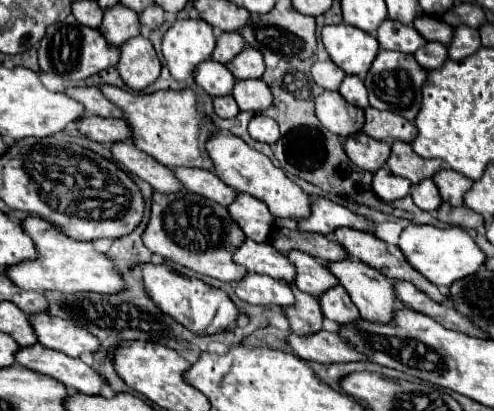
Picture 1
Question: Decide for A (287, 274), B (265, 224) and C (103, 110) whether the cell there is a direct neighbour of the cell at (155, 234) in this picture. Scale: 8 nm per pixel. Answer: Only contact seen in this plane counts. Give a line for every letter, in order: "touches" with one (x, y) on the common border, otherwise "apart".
A: touches (234, 260)
B: touches (235, 222)
C: apart

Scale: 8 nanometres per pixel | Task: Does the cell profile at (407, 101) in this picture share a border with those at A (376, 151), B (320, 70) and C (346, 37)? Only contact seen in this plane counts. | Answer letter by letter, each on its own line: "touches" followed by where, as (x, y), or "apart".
A: apart
B: apart
C: touches (371, 63)

